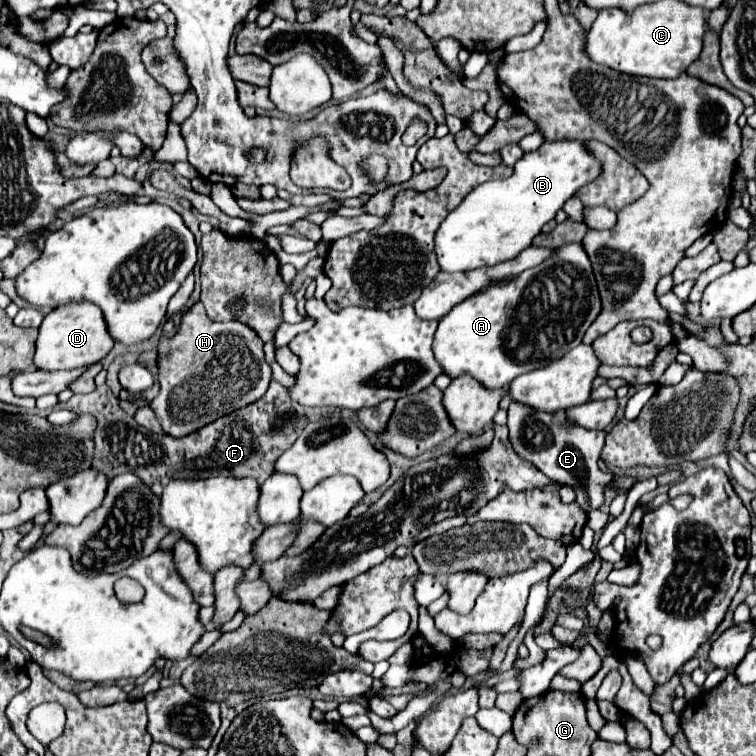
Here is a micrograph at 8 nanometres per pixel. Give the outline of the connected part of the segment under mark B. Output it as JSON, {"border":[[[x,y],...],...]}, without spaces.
{"border":[[[580,140],[544,142],[538,150],[516,162],[514,174],[506,180],[480,184],[442,222],[436,232],[436,256],[444,272],[468,272],[482,266],[496,266],[512,260],[528,248],[542,226],[572,198],[578,188],[602,172],[600,160]]]}

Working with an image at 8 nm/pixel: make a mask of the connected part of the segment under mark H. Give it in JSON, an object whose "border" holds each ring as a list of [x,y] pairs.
{"border":[[[196,302],[192,308],[188,308],[182,314],[182,322],[178,326],[178,332],[172,338],[162,336],[158,344],[158,382],[160,392],[150,402],[150,408],[156,412],[156,418],[160,420],[160,426],[170,436],[188,436],[190,432],[196,432],[198,428],[204,428],[206,424],[244,408],[246,404],[254,404],[254,400],[260,400],[266,394],[266,388],[272,380],[272,370],[264,360],[264,342],[260,336],[250,330],[242,322],[214,322],[206,316],[202,302]]]}

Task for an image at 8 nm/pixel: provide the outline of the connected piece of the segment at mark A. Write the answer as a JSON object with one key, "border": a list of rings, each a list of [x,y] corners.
{"border":[[[582,242],[564,244],[554,250],[554,256],[550,256],[550,260],[544,260],[542,264],[528,268],[526,272],[518,274],[506,284],[490,286],[488,290],[474,294],[464,302],[456,304],[438,324],[438,330],[434,336],[434,356],[442,364],[444,374],[448,374],[450,378],[470,372],[486,388],[490,390],[502,388],[510,384],[516,376],[536,370],[540,366],[546,366],[554,358],[564,356],[566,350],[572,350],[574,346],[578,346],[588,326],[600,314],[600,306],[602,304],[600,304],[596,280],[592,274],[588,254],[582,248]]]}

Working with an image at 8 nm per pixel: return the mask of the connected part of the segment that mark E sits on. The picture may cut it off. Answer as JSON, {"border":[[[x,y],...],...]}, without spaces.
{"border":[[[510,402],[508,408],[508,430],[510,430],[510,444],[514,452],[536,466],[540,472],[544,472],[548,478],[568,484],[576,492],[576,502],[584,512],[596,510],[604,502],[604,490],[606,484],[612,482],[612,474],[604,474],[598,468],[600,452],[604,448],[604,430],[586,430],[578,424],[570,422],[566,416],[566,410],[562,412],[538,412],[532,408],[526,408],[524,404]]]}

